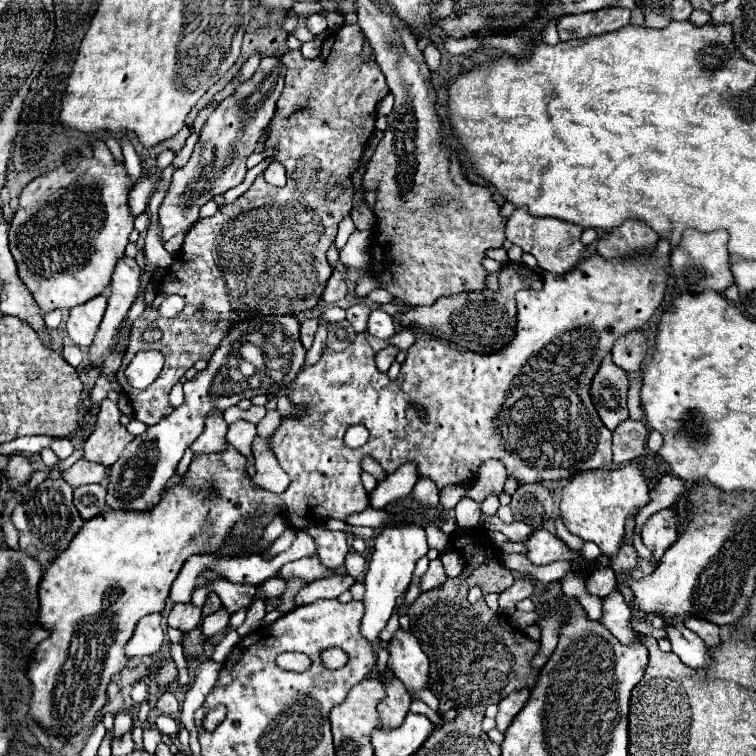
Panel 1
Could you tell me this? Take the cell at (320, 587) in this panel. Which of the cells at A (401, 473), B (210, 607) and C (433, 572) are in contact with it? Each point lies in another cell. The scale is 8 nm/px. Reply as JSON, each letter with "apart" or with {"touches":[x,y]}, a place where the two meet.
{"A":"apart","B":"apart","C":"apart"}

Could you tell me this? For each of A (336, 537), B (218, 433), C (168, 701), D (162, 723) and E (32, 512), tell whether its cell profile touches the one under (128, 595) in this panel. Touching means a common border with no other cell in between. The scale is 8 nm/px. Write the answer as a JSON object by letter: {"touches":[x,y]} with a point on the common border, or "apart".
{"A":{"touches":[312,524]},"B":{"touches":[212,452]},"C":"apart","D":"apart","E":{"touches":[67,545]}}

